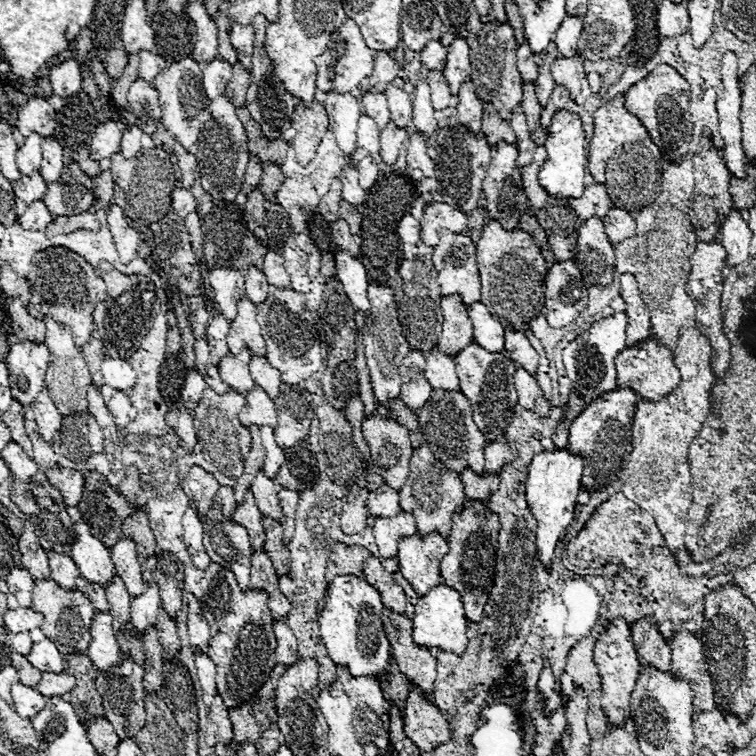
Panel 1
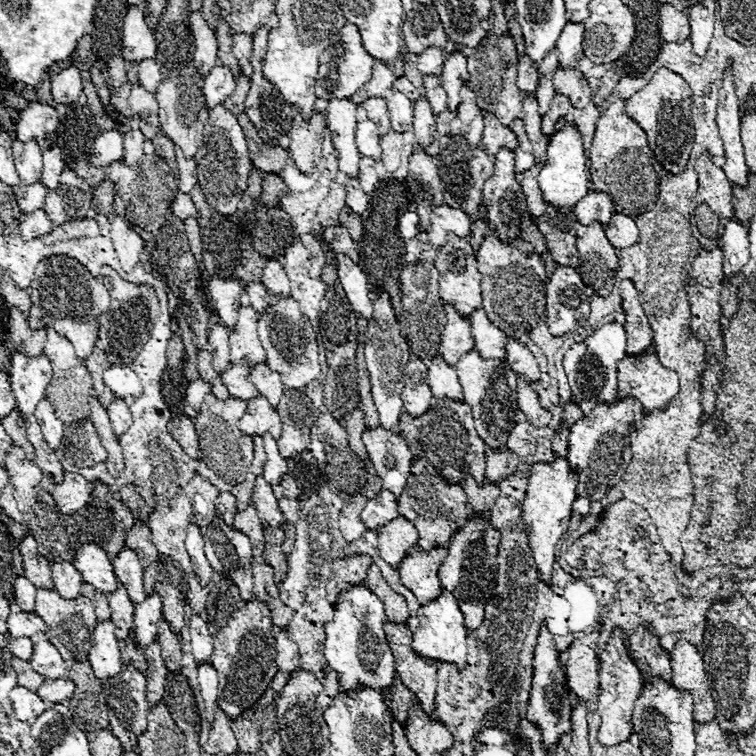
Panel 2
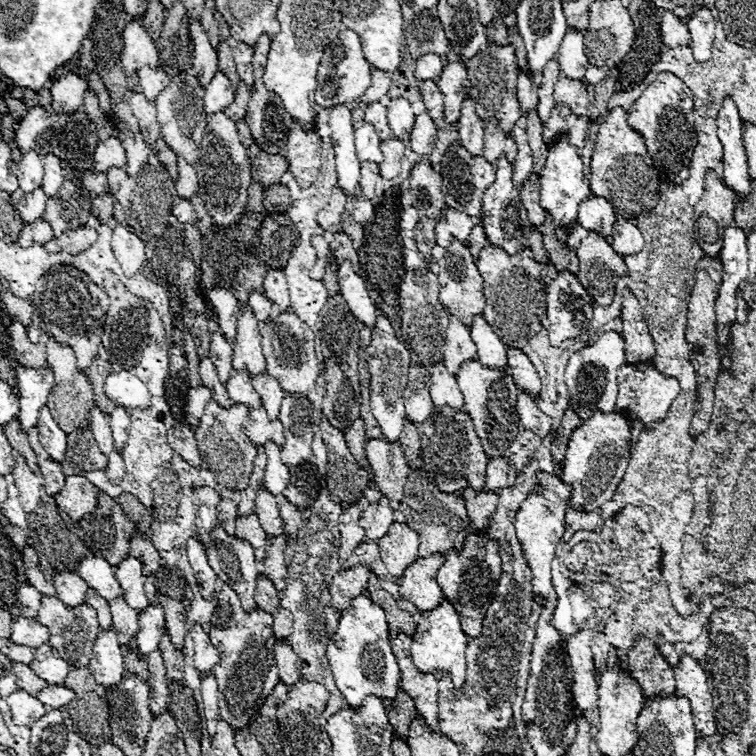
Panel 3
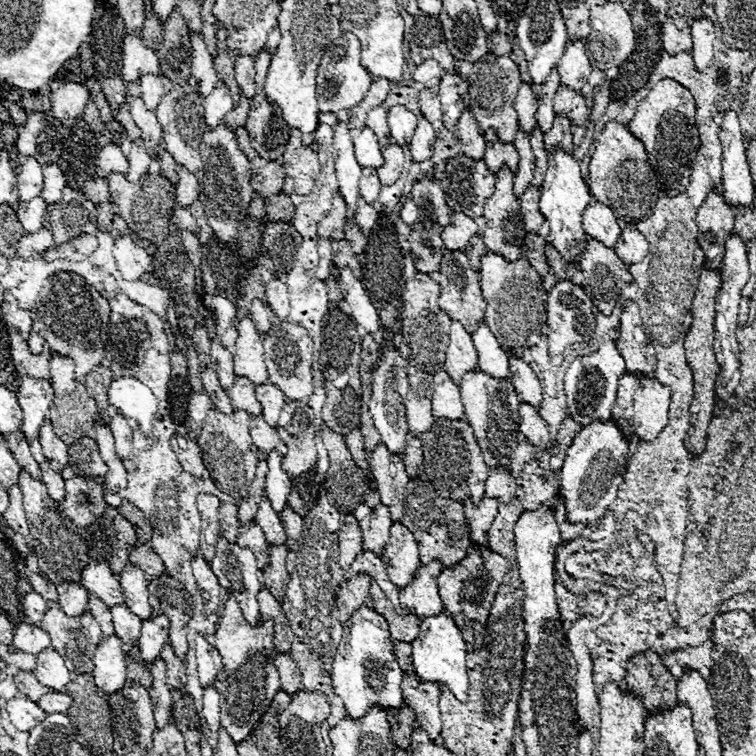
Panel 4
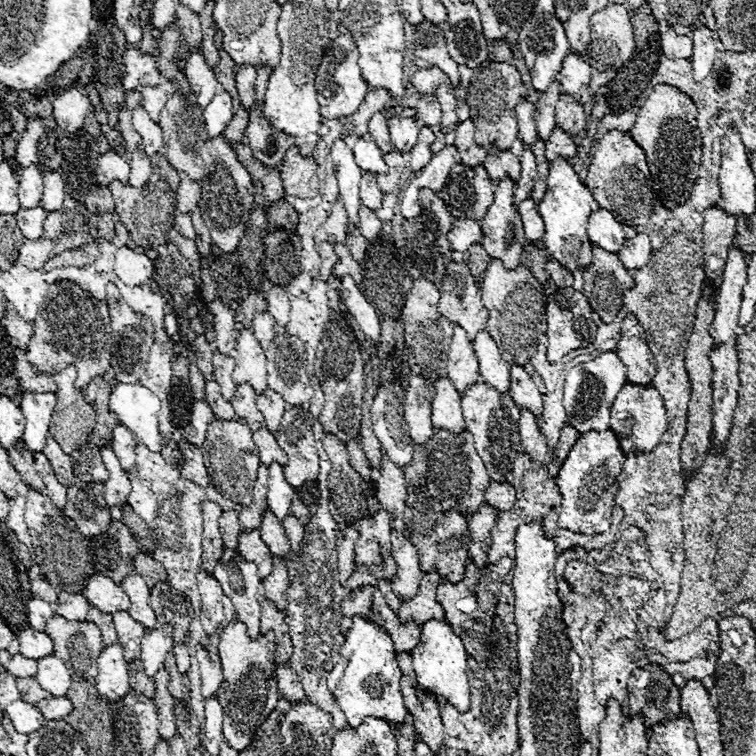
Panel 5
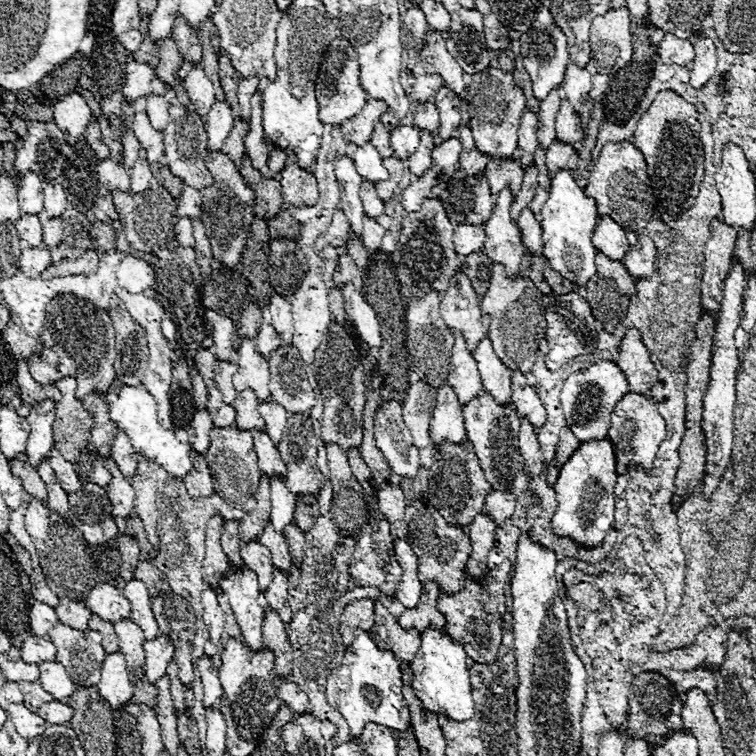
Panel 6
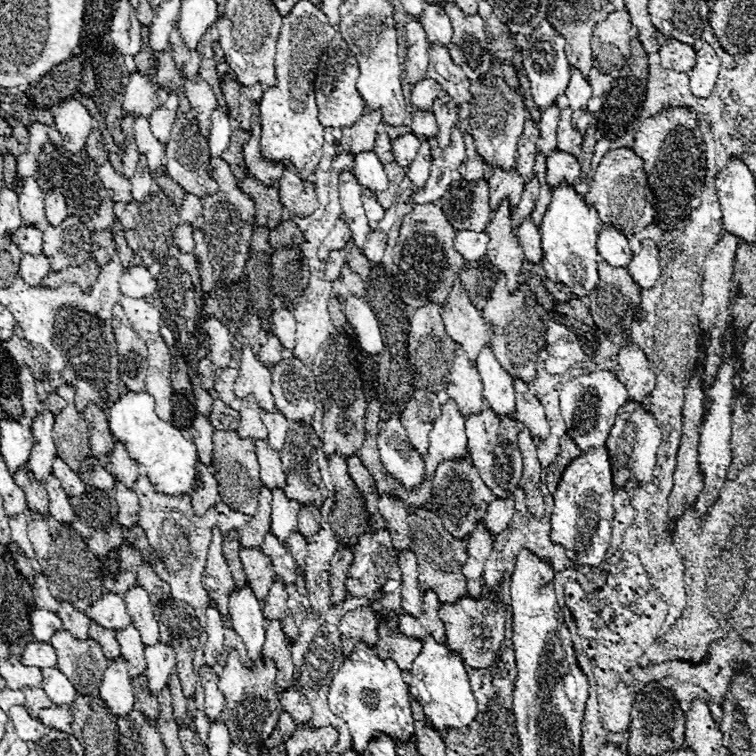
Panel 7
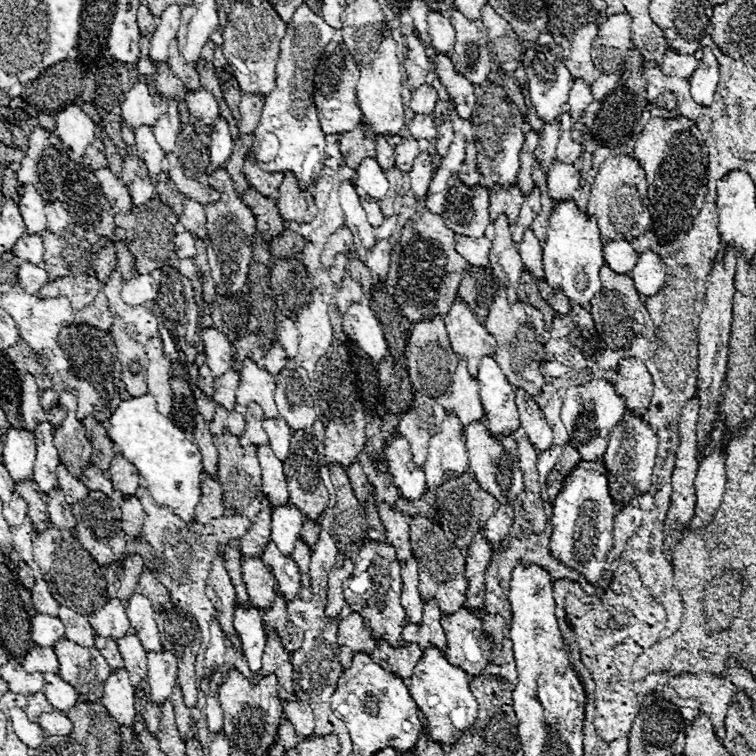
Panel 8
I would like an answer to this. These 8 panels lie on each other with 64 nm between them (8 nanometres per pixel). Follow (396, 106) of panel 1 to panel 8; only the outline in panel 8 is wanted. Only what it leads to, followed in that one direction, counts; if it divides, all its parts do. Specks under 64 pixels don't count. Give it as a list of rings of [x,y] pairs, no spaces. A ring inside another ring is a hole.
[[[404,138],[396,148],[394,148],[394,158],[396,158],[396,168],[402,172],[410,172],[414,158],[418,156],[418,140],[414,138]]]

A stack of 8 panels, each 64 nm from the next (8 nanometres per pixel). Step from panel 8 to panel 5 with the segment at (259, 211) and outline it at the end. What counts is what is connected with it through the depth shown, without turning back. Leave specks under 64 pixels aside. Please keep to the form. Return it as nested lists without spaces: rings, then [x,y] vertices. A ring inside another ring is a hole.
[[[242,140],[238,144],[236,152],[238,152],[238,158],[242,160],[242,164],[250,170],[256,204],[264,206],[264,210],[266,210],[272,202],[280,200],[284,196],[280,172],[276,168],[266,168],[260,160],[256,160],[250,146],[248,146],[248,140]]]

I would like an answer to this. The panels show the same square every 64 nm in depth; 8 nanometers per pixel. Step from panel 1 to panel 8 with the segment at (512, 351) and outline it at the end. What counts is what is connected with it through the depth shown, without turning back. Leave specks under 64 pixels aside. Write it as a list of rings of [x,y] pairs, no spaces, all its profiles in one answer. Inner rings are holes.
[[[516,388],[516,406],[518,406],[518,414],[520,414],[520,424],[522,424],[528,440],[534,444],[534,448],[538,452],[550,448],[552,430],[544,418],[544,412],[538,408],[538,404],[532,400],[532,396],[522,388]]]

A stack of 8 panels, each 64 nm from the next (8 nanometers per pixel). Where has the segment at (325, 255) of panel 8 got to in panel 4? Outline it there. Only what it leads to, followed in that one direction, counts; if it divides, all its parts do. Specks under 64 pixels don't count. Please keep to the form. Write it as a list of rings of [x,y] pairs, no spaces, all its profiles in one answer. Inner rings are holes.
[[[336,192],[334,200],[332,200],[332,208],[326,212],[326,216],[318,224],[318,234],[342,240],[344,224],[346,224],[346,202],[344,202],[342,194]]]

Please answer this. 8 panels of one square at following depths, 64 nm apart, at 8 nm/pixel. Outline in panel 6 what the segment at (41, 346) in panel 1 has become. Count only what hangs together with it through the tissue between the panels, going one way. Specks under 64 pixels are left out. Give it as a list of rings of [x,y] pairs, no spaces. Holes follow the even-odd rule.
[[[40,400],[36,406],[28,408],[28,424],[30,436],[26,442],[26,454],[34,466],[38,466],[40,458],[48,458],[50,448],[54,446],[52,438],[52,422],[54,422],[54,400]]]

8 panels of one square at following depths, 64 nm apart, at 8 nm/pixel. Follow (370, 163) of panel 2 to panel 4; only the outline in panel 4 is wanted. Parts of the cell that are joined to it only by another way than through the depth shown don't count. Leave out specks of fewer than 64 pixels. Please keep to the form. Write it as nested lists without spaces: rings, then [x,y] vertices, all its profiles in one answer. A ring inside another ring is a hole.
[[[362,168],[360,194],[368,204],[372,204],[380,196],[380,180],[376,174],[376,168]]]

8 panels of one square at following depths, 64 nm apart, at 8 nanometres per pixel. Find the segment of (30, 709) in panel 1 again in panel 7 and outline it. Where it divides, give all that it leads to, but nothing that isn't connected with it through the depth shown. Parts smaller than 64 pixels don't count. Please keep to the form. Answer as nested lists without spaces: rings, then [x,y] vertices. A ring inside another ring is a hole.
[[[12,706],[8,718],[14,722],[18,736],[26,742],[40,740],[46,734],[46,726],[38,718],[32,718],[24,706]]]

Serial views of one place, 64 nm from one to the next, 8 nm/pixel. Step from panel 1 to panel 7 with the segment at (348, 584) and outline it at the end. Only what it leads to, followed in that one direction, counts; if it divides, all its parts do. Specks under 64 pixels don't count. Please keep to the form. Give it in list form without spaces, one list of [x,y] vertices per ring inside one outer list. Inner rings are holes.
[[[364,642],[354,644],[352,654],[334,674],[328,686],[328,706],[336,716],[346,720],[356,752],[364,752],[368,742],[380,730],[392,736],[394,740],[408,740],[414,736],[408,684],[402,680],[398,664],[390,658],[376,656],[374,650]]]

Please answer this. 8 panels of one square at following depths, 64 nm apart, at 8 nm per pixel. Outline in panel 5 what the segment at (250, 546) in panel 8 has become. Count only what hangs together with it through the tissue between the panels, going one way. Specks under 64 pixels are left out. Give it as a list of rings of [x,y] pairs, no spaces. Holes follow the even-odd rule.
[[[260,464],[258,476],[256,476],[256,482],[254,482],[254,490],[252,490],[252,504],[244,506],[240,510],[240,528],[242,528],[242,532],[250,532],[250,530],[260,526],[260,516],[268,508],[266,492],[268,492],[268,468],[264,464]]]

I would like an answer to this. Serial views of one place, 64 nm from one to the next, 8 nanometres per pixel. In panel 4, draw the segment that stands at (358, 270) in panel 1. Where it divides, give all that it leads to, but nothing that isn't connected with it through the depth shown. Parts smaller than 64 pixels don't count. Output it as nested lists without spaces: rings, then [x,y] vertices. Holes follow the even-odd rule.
[[[342,268],[338,274],[338,290],[344,296],[344,302],[350,306],[350,314],[354,316],[356,324],[366,328],[368,332],[380,330],[380,316],[370,302],[362,282],[352,274],[350,268]]]

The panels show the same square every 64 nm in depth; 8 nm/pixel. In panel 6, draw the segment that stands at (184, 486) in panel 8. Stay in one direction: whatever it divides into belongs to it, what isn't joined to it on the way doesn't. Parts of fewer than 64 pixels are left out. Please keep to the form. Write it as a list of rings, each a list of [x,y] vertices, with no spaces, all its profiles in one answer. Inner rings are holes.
[[[122,386],[120,392],[114,394],[110,400],[110,418],[118,424],[118,430],[124,430],[130,436],[134,450],[138,454],[148,456],[150,460],[156,460],[172,476],[178,476],[182,480],[190,472],[190,466],[192,466],[192,458],[190,458],[192,448],[188,444],[180,442],[172,430],[164,430],[158,424],[156,414],[158,414],[156,412],[156,398],[150,392],[146,392],[144,388]]]

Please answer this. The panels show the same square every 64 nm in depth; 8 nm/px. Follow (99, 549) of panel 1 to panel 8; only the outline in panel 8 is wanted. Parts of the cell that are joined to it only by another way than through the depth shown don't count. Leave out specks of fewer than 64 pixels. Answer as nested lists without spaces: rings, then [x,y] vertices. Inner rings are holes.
[[[110,598],[102,608],[92,612],[88,620],[98,634],[110,636],[116,640],[130,630],[130,620],[124,612],[124,604],[122,600],[114,600],[114,598]]]

